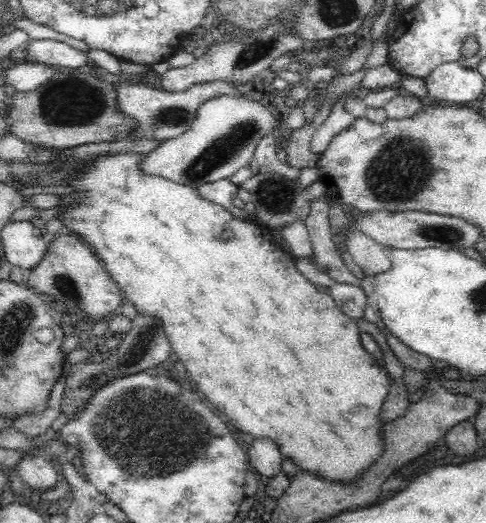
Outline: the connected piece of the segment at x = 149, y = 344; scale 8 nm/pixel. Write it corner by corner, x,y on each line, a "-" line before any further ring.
138,314
131,320
130,330
120,338
120,346
98,364
83,364
74,361
70,361
67,364
61,398
61,412
64,412
67,418
72,418
84,406
84,402
94,394
94,390
98,390
100,386
112,382
114,378
122,378
122,376
130,376
130,374
142,372
146,368
157,366
164,360
174,357
172,356
171,345
166,340
163,324
160,324
157,316

